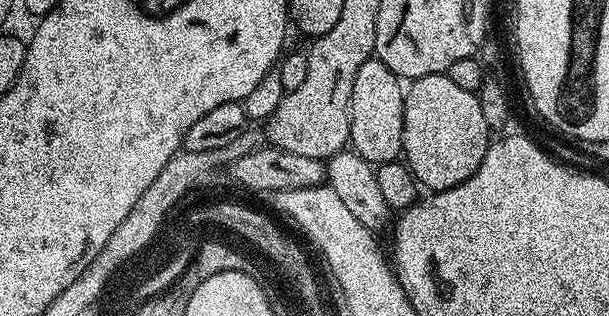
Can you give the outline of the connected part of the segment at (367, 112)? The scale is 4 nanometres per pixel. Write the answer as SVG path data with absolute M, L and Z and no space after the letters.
M378 58L366 60L353 78L350 147L373 166L399 160L403 151L404 85Z

